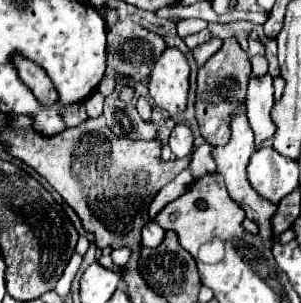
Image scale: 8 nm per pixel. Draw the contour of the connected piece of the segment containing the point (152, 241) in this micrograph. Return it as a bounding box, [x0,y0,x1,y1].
[141,222,165,248]

